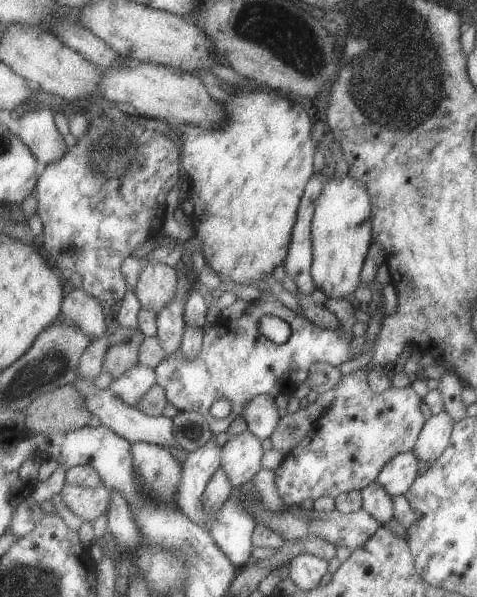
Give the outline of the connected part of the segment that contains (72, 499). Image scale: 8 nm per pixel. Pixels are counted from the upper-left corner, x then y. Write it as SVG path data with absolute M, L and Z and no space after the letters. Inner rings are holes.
M65 483L60 493L64 504L77 513L82 520L92 523L100 515L104 513L108 515L112 494L104 484L99 488L85 488L81 485Z

